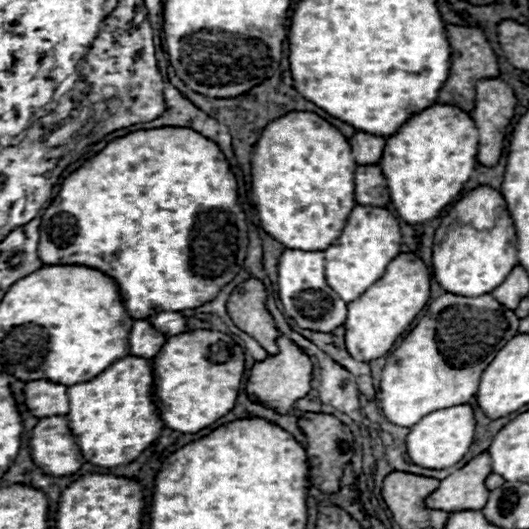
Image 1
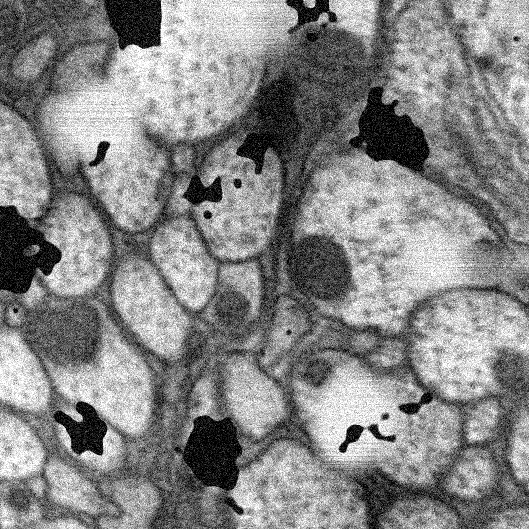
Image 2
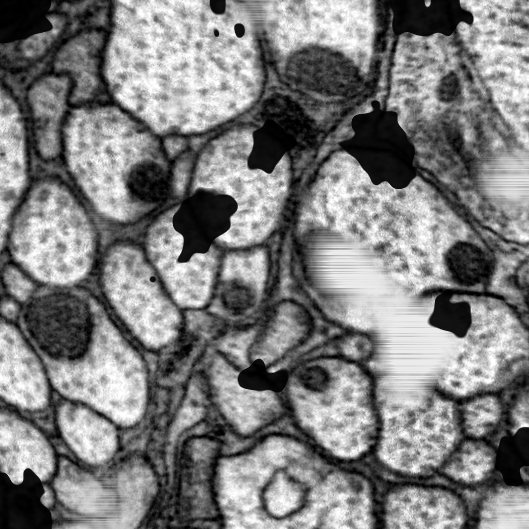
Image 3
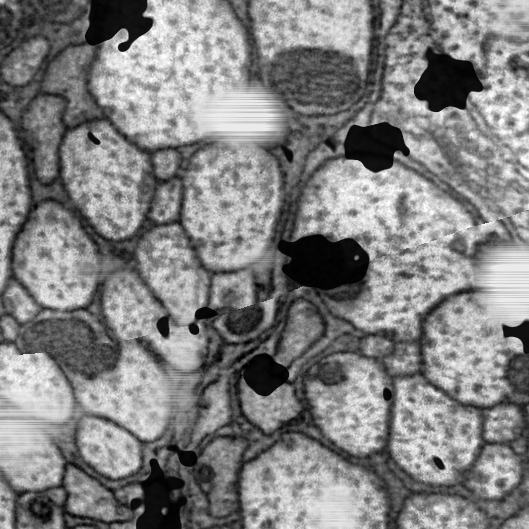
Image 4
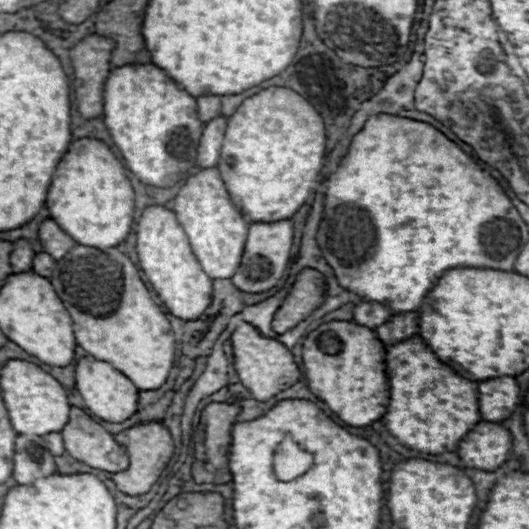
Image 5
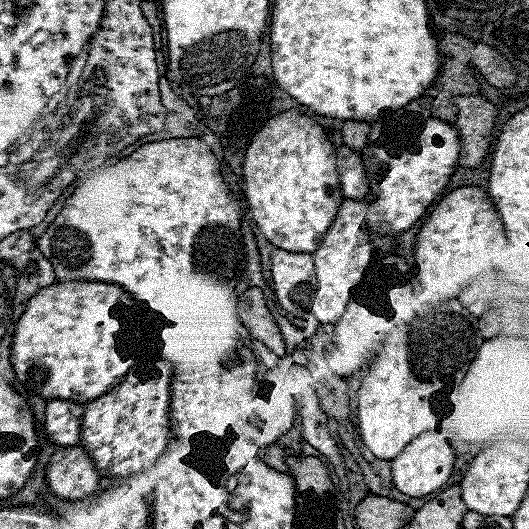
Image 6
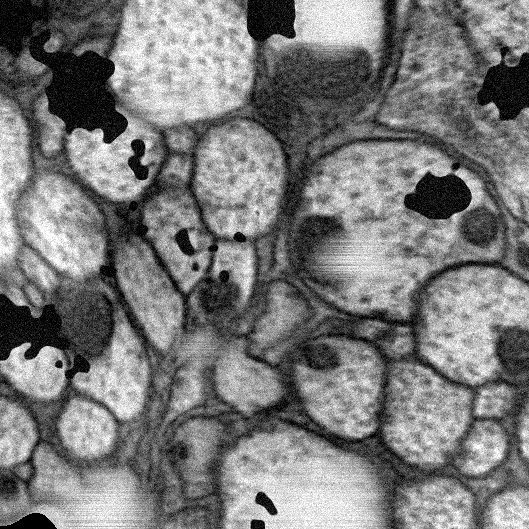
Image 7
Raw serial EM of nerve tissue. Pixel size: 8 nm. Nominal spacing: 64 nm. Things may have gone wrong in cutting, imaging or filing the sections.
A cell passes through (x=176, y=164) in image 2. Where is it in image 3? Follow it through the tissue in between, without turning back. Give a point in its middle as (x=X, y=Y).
(x=174, y=146)

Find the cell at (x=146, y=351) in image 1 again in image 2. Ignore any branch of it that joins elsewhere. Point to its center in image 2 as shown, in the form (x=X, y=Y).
(x=391, y=354)

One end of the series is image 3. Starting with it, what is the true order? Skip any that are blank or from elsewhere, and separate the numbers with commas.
3, 5, 6, 2, 4, 7, 1

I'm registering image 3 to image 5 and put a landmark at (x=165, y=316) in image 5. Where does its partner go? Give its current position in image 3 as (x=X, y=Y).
(x=138, y=352)

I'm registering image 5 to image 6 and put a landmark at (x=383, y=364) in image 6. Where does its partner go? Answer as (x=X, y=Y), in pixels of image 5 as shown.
(x=150, y=309)

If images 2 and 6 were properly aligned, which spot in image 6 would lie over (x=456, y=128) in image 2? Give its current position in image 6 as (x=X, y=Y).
(x=94, y=117)

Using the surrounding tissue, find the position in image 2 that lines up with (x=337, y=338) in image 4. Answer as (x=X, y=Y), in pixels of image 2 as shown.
(x=328, y=335)

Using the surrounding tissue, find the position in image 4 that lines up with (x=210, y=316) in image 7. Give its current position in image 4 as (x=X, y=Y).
(x=237, y=340)

